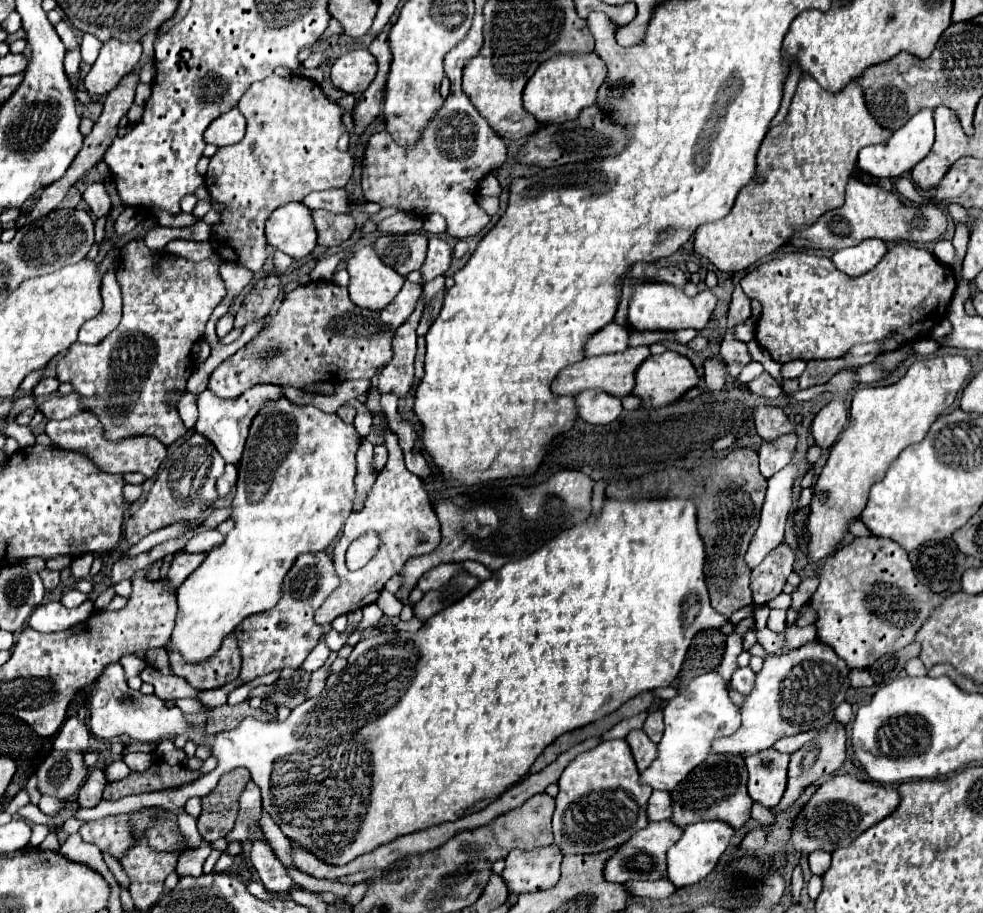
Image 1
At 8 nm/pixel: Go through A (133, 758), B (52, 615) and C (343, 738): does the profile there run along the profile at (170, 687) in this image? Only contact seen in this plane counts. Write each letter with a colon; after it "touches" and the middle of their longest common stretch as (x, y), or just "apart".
A: apart
B: apart
C: touches (158, 697)

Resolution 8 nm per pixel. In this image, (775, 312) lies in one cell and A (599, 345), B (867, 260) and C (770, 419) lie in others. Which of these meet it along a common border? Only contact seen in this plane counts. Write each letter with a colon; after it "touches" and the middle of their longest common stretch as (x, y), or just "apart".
A: apart
B: touches (856, 275)
C: apart

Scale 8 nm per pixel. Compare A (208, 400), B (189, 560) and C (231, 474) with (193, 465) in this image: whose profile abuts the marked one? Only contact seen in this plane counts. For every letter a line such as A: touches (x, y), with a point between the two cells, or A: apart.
A: touches (213, 446)
B: apart
C: touches (216, 481)

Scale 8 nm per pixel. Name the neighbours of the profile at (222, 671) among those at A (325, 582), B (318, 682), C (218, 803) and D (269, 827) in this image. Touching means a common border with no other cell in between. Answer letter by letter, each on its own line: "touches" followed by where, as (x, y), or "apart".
A: touches (240, 654)
B: apart
C: apart
D: apart

